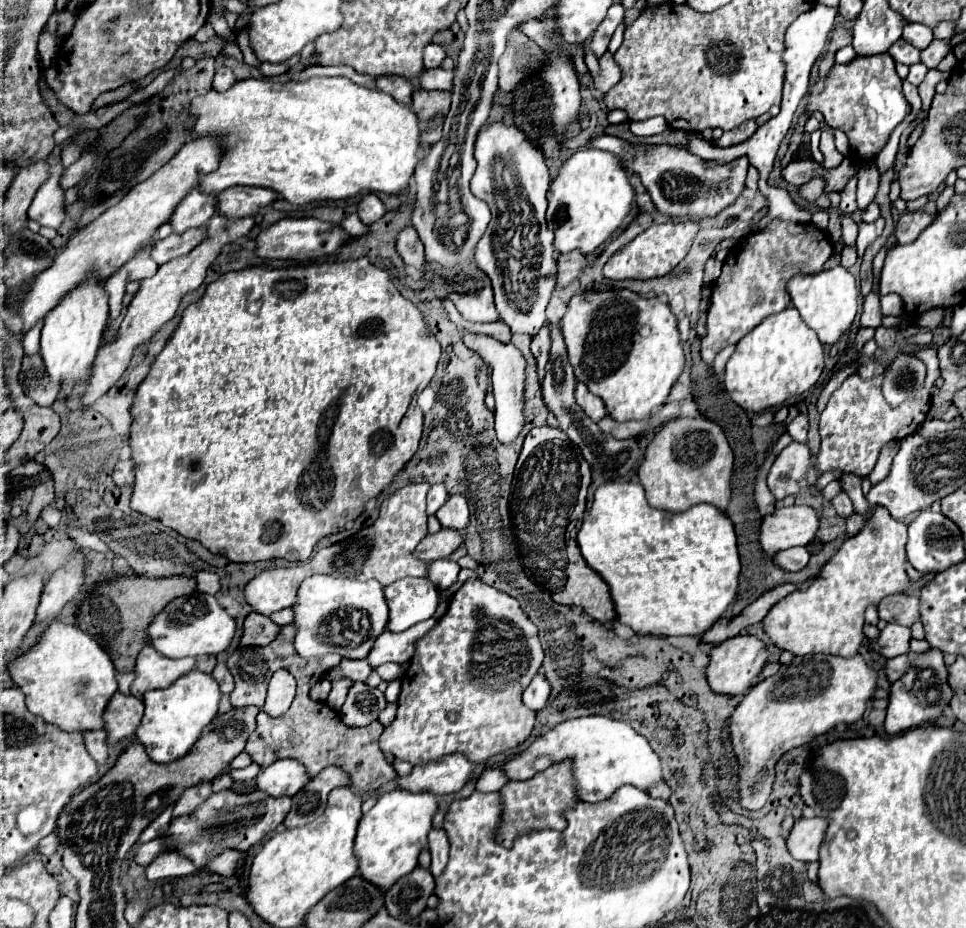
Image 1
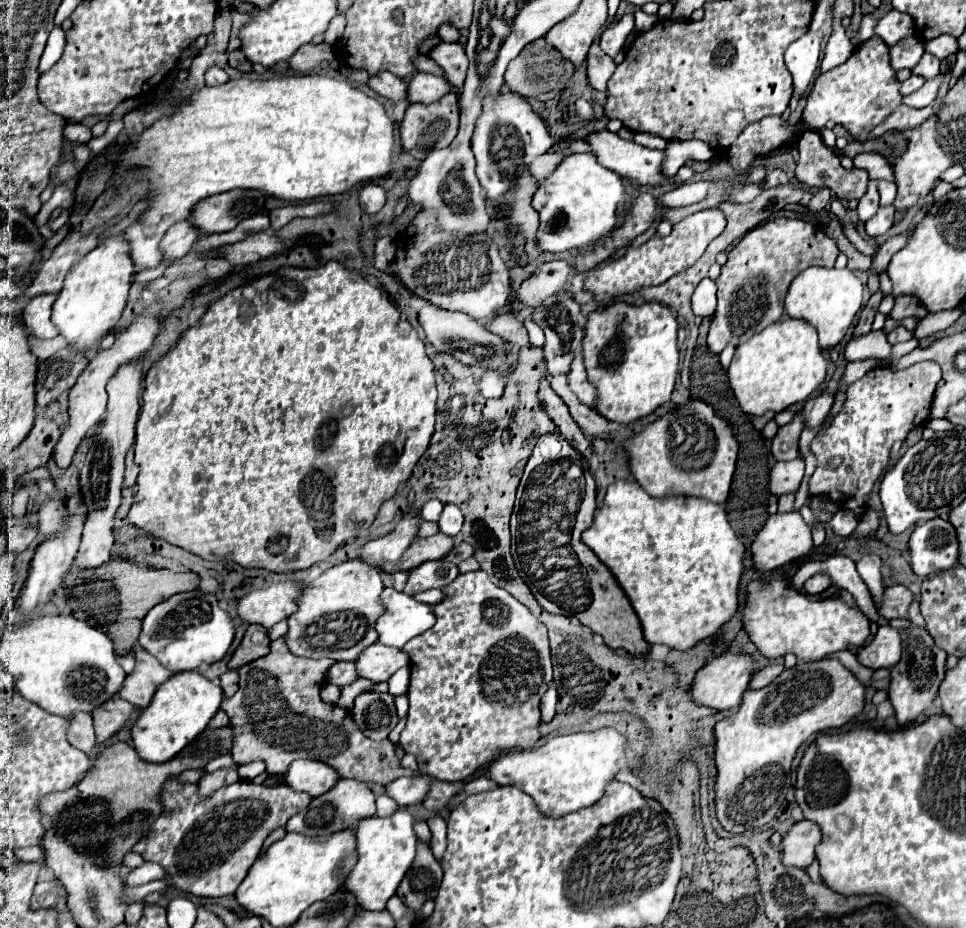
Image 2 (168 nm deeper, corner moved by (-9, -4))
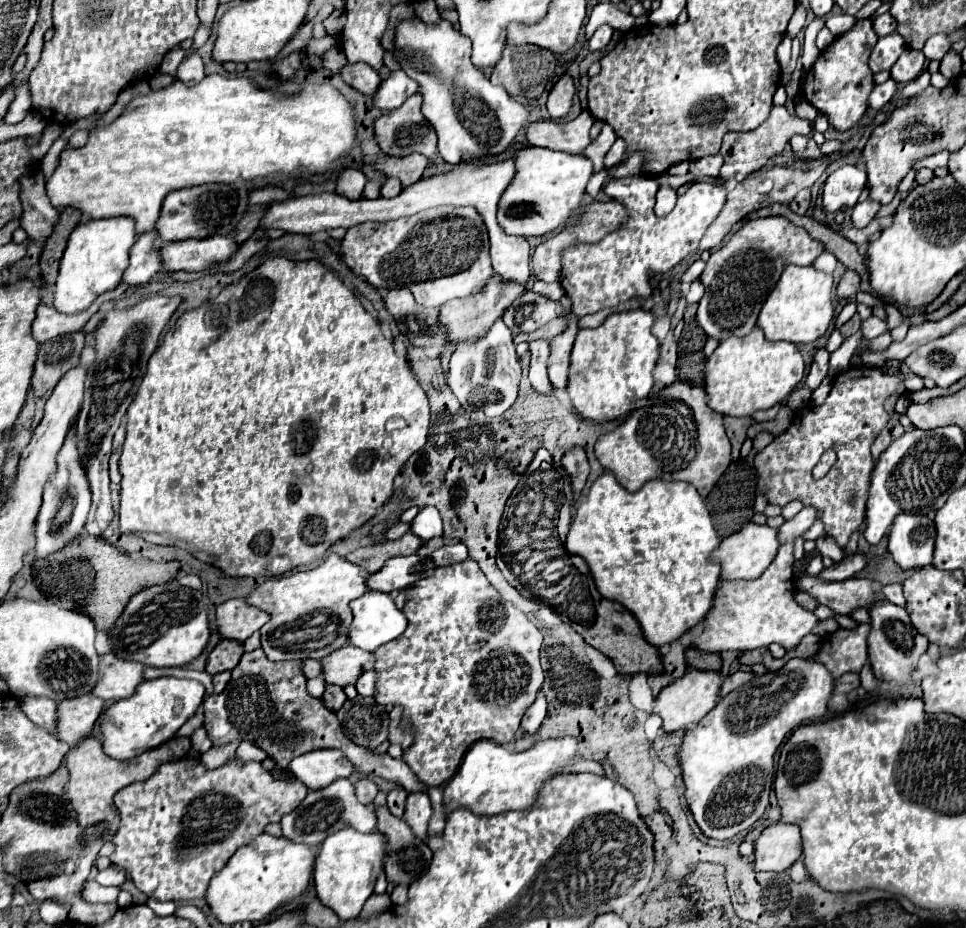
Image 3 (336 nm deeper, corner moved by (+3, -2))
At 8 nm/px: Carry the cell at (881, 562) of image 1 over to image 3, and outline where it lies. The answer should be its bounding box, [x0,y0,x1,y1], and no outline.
[694,506,818,652]

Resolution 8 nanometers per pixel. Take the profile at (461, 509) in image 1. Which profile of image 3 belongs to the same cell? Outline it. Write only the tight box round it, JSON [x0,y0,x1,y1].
[412,506,442,542]

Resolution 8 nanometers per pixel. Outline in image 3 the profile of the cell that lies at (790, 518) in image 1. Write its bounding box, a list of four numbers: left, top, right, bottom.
[716,522,782,580]

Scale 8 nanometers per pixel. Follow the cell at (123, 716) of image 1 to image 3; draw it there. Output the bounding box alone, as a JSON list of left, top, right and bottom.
[56,694,104,746]

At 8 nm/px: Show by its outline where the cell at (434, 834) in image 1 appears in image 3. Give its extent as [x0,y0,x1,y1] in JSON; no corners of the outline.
[404,794,432,840]

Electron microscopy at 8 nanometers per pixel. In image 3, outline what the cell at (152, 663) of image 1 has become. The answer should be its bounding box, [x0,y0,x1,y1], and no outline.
[92,654,144,700]

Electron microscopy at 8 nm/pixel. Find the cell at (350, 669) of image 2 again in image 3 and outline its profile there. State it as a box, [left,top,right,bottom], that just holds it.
[304,660,322,678]

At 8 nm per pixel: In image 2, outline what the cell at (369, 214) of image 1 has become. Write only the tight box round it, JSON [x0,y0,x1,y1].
[360,184,384,214]

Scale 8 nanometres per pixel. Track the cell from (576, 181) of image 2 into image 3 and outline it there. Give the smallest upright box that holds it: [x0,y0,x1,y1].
[498,146,594,236]

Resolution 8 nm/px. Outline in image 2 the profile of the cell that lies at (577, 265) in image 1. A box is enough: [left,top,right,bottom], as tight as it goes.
[516,260,574,306]

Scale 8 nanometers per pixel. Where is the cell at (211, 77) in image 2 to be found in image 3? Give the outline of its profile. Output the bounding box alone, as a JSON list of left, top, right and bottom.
[176,52,204,84]

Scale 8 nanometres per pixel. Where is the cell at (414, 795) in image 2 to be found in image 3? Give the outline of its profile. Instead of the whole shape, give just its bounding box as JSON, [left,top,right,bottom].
[354,780,380,804]

